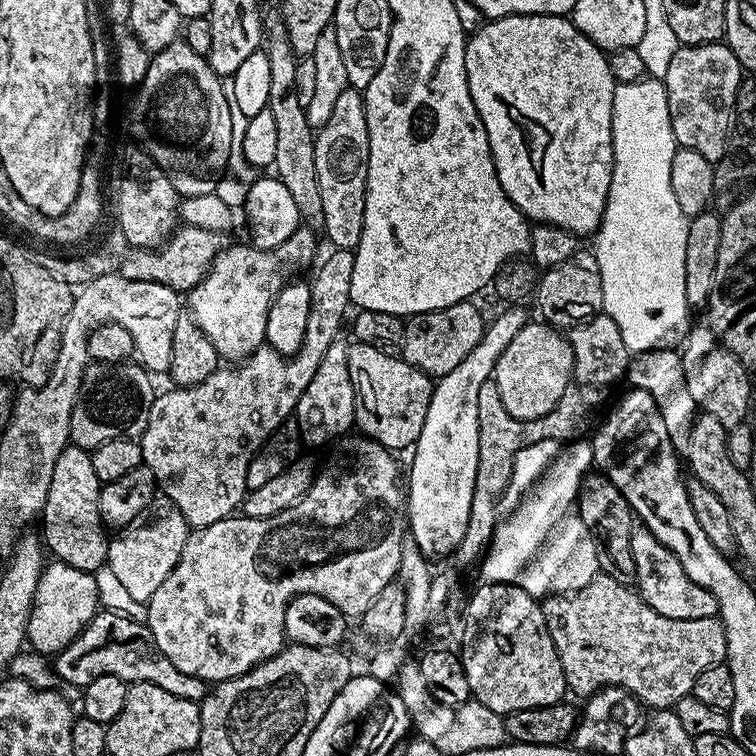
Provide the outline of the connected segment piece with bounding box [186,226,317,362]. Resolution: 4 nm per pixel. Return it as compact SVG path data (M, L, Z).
M302 226L274 250L258 250L247 243L225 247L206 278L190 289L189 296L186 296L187 311L192 313L206 338L214 342L214 350L221 361L245 360L254 349L265 343L266 318L272 300L293 278L303 273L300 272L303 268L313 267L317 259L316 236L313 229Z

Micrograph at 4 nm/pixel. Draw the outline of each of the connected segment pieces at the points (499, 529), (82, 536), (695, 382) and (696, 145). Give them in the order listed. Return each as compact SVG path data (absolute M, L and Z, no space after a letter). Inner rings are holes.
M587 439L571 442L543 440L518 450L514 458L514 470L504 491L499 507L508 513L499 517L492 545L488 547L479 565L483 579L490 584L513 584L526 594L547 598L553 594L571 594L582 590L600 572L598 554L590 530L580 517L580 483L593 467L592 446Z
M69 446L58 454L54 478L50 478L50 494L42 513L42 539L47 551L61 564L69 564L83 572L96 573L108 563L106 529L100 518L98 498L102 485L94 474L94 462L89 449ZM105 535L105 536L104 536Z
M707 323L689 327L684 337L680 352L682 370L686 378L686 390L690 390L690 398L694 398L697 409L712 414L722 422L724 428L737 428L749 419L748 407L752 404L752 380L749 369L714 334Z
M727 43L689 44L682 46L674 54L670 66L664 75L664 88L668 91L670 106L670 126L674 130L677 145L690 150L698 150L702 158L718 162L728 151L728 137L734 127L736 95L740 89L742 69L738 58L732 53Z

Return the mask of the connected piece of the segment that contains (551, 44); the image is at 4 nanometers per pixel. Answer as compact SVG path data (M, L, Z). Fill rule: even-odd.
M501 16L489 19L477 32L467 37L464 46L464 65L470 86L470 98L474 102L476 113L482 118L482 126L488 135L488 145L494 158L498 182L510 198L510 202L514 202L516 209L529 221L562 226L574 233L577 238L591 237L604 217L612 177L612 107L617 82L610 74L608 56L598 45L590 42L590 38L583 36L572 25L571 19L564 16Z

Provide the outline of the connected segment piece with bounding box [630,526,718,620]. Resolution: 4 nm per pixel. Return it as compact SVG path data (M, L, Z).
M643 526L633 527L632 537L630 538L630 550L634 553L634 570L636 571L635 591L639 592L640 597L658 614L666 618L678 618L679 620L693 620L694 618L710 618L716 616L718 605L714 594L698 582L690 582L690 574L682 570L682 562L674 558L658 538L648 528Z

